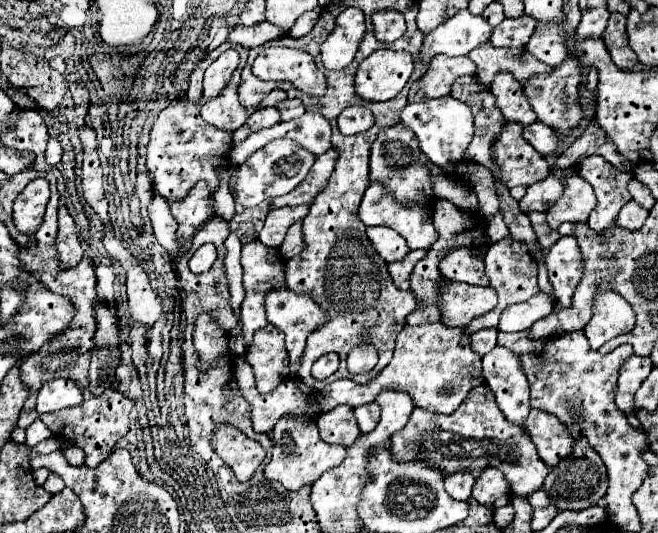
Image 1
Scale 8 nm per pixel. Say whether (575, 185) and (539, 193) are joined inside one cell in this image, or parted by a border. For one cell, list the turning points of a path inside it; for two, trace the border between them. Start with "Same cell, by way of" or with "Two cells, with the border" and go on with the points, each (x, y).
Two cells, with the border (547, 213), (550, 206), (562, 198), (562, 194), (565, 192), (565, 178)

